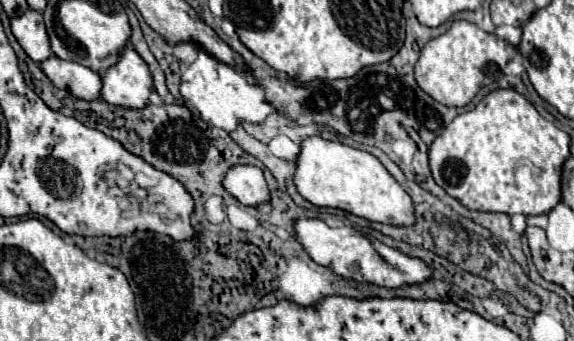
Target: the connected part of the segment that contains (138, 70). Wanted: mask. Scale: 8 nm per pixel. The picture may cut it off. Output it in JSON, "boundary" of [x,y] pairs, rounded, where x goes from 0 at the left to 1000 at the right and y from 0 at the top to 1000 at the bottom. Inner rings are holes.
{"boundary":[[[216,132],[209,144],[206,185],[188,196],[178,220],[178,290],[195,308],[244,320],[258,308],[265,261],[265,220],[254,185],[230,144],[230,132]]]}

